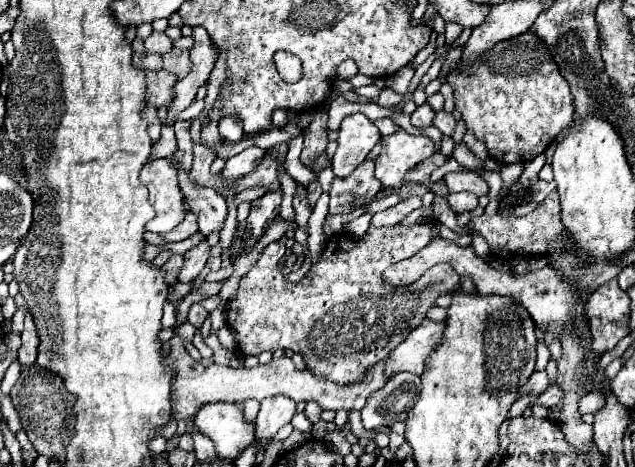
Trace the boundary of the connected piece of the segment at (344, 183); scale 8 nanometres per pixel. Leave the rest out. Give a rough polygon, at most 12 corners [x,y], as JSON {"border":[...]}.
{"border":[[366,159],[330,187],[330,215],[350,213],[354,199],[380,191]]}

